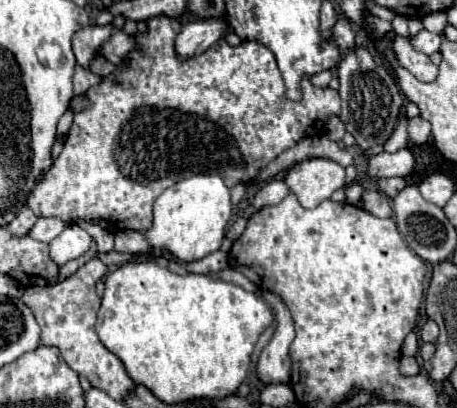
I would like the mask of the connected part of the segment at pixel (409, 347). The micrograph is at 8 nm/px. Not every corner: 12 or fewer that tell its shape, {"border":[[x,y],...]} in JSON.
{"border":[[408,333],[402,345],[402,355],[418,353],[416,333]]}

